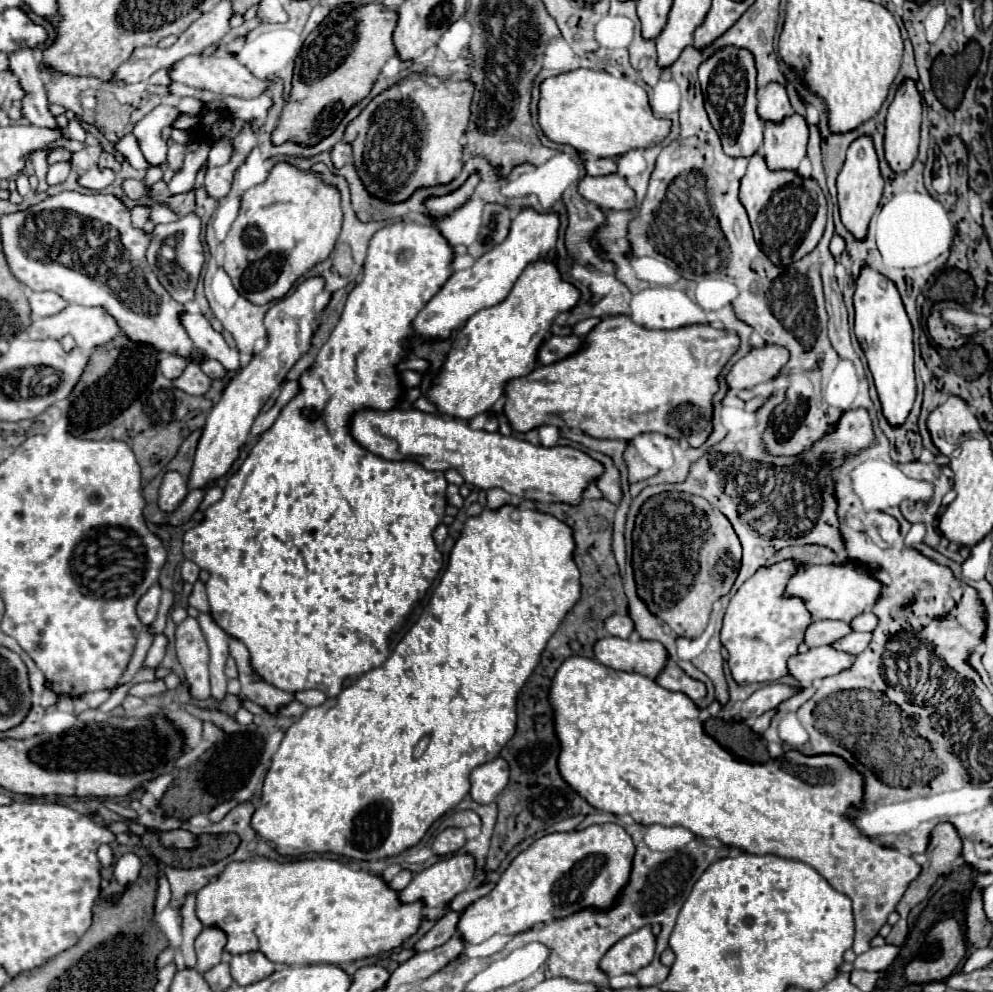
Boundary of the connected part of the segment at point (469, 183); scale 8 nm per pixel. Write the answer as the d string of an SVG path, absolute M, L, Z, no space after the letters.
M471 175L461 189L453 191L453 193L449 193L445 197L431 197L427 201L427 209L433 215L437 215L437 217L443 217L443 215L455 211L457 207L461 207L471 197L471 193L473 193L473 189L475 189L477 183L479 183L479 175Z

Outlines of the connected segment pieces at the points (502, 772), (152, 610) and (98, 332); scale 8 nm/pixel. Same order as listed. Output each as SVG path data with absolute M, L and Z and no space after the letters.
M501 757L489 763L483 763L471 771L469 781L471 781L469 795L475 803L481 803L481 805L493 803L495 797L507 785L507 763L503 763Z
M159 583L151 585L149 591L137 601L137 615L141 619L143 625L149 625L155 621L157 615L157 607L159 607L159 599L161 599L161 587Z
M67 305L63 311L43 317L43 319L35 319L29 327L27 327L27 335L33 341L41 341L41 339L57 339L61 341L65 335L71 335L77 343L77 347L85 349L85 351L93 351L95 347L109 343L111 339L115 339L119 333L119 327L115 323L115 319L111 319L111 315L107 315L107 311L99 311L99 307L81 307L81 305Z

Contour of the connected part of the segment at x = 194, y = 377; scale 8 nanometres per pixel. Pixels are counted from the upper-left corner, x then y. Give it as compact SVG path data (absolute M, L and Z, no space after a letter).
M189 363L185 371L173 379L173 387L189 393L189 395L205 395L211 385L211 379L201 371L197 363Z

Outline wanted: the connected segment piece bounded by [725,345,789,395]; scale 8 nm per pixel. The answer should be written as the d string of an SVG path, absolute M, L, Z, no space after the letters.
M765 345L751 349L743 359L739 359L727 373L725 381L729 385L727 395L733 395L741 389L751 389L757 383L777 377L781 367L787 363L789 351L779 345Z

